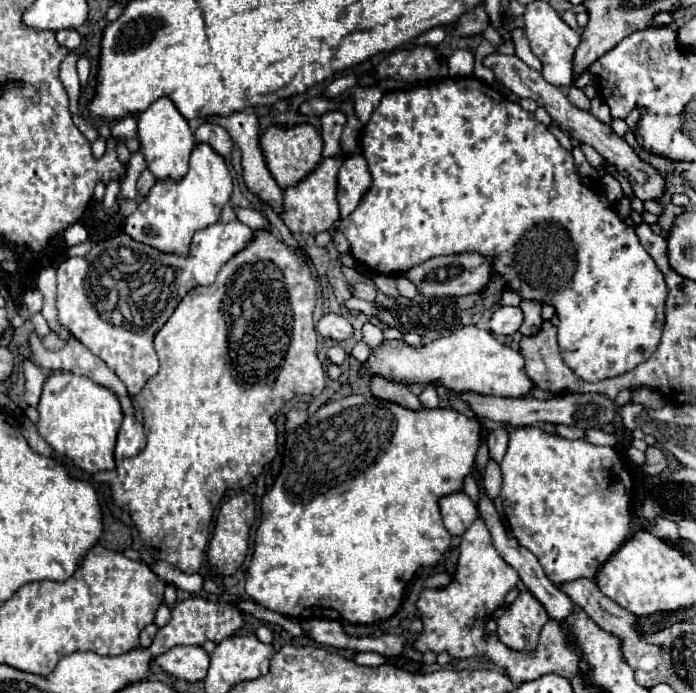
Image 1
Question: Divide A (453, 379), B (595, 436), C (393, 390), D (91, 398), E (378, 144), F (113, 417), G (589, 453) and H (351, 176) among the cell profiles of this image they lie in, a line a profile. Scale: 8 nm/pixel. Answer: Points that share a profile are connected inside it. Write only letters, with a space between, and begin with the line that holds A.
A
B
C
D F
E
G
H

